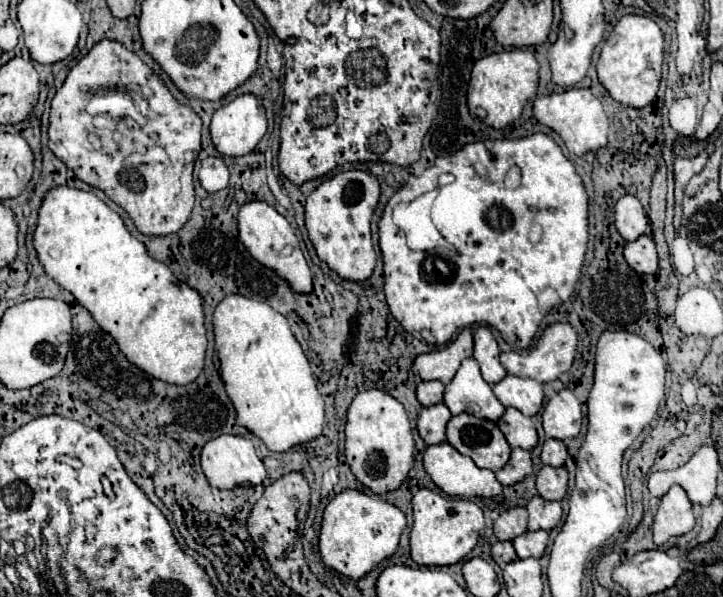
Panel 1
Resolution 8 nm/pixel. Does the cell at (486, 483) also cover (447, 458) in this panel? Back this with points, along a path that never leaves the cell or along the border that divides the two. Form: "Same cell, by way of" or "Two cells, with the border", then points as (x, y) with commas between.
Same cell, by way of (465, 470)

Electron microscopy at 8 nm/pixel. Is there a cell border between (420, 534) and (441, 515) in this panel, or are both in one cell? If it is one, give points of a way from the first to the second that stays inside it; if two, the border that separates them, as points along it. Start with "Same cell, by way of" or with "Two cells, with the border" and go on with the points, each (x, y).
Same cell, by way of (430, 521)

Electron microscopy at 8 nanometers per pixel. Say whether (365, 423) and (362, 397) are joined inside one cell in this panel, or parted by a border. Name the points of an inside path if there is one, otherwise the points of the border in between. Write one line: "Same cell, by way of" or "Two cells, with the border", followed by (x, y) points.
Same cell, by way of (375, 419)

